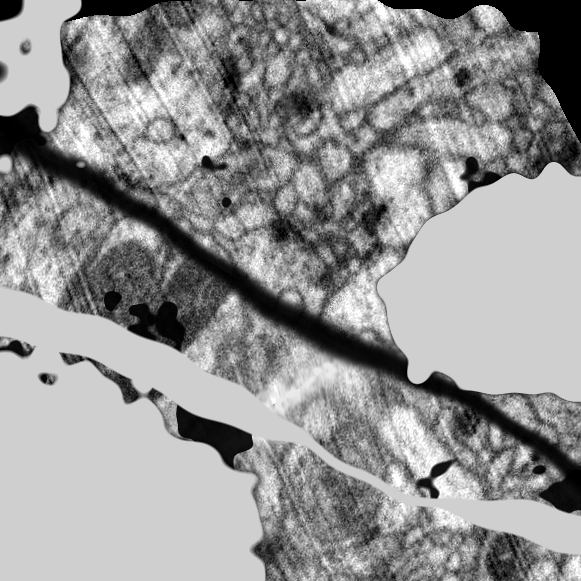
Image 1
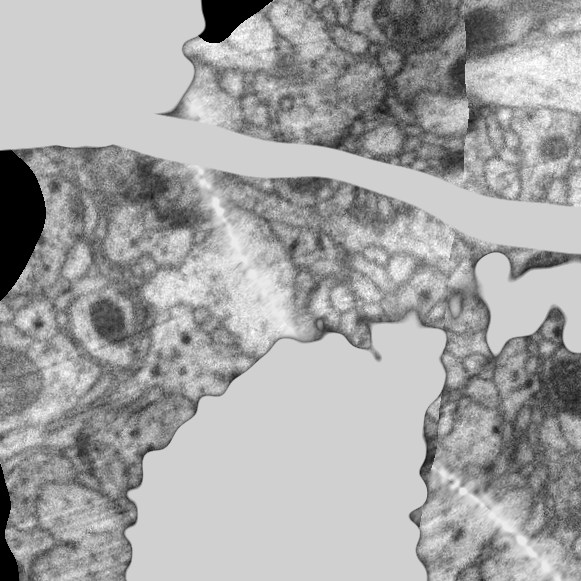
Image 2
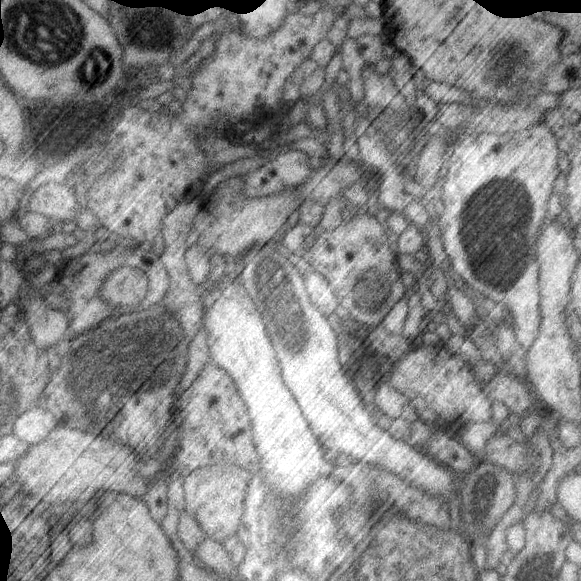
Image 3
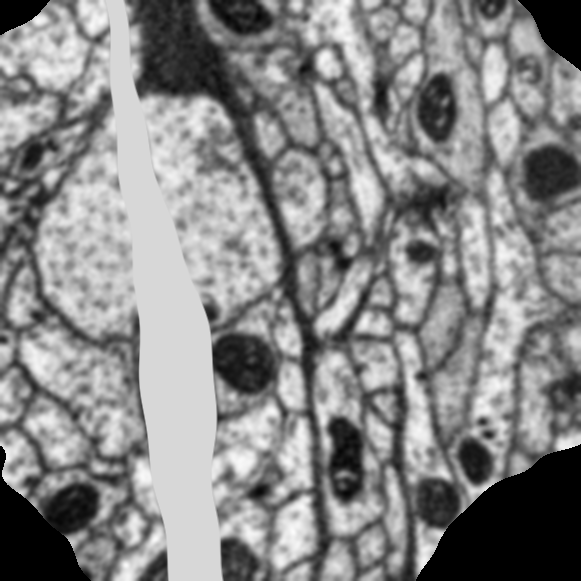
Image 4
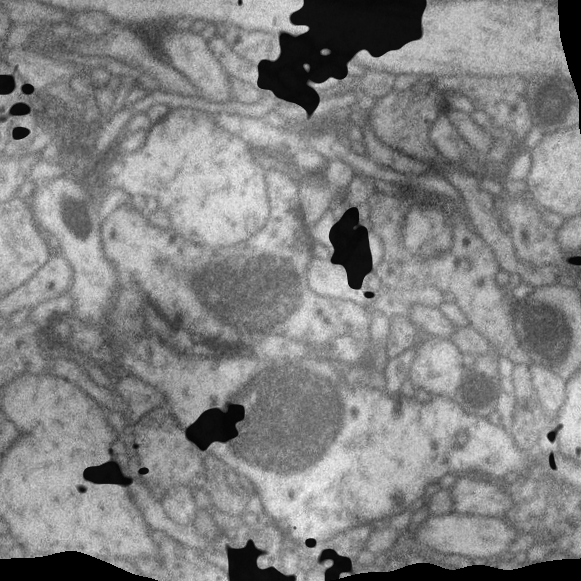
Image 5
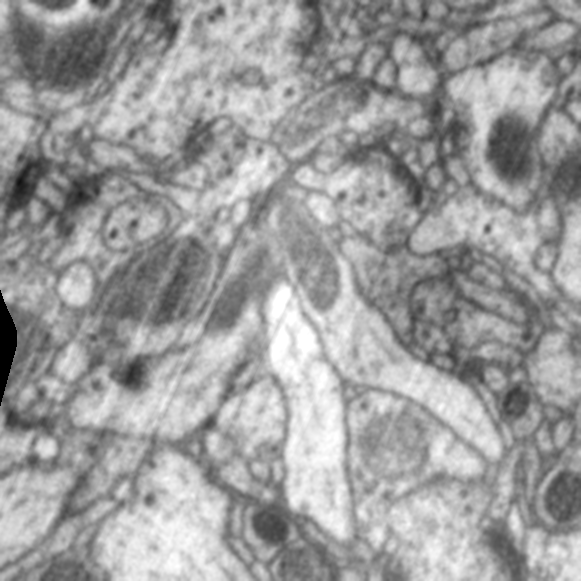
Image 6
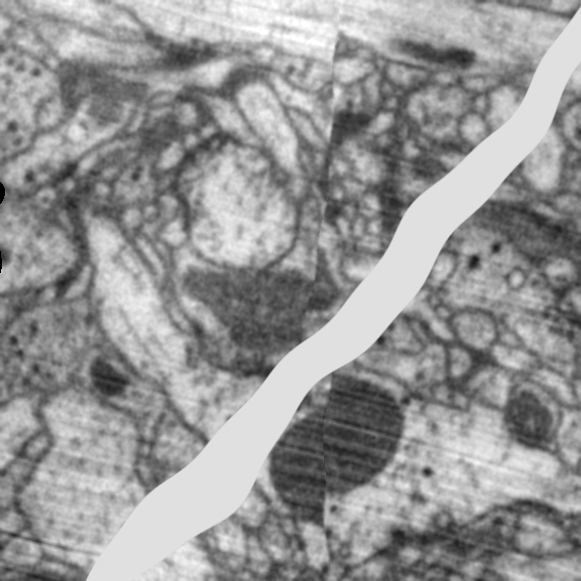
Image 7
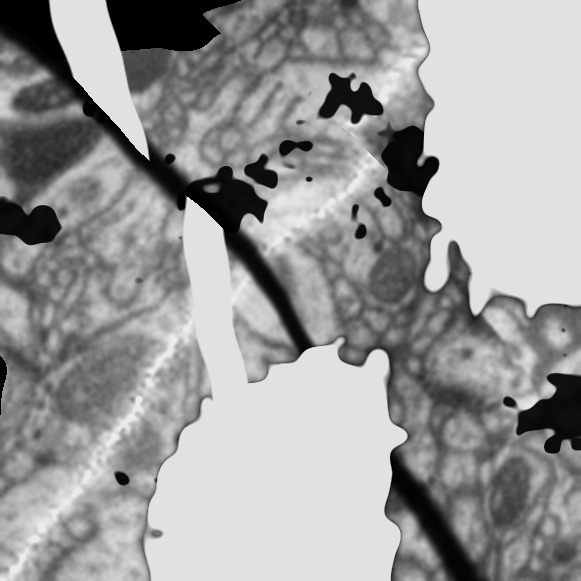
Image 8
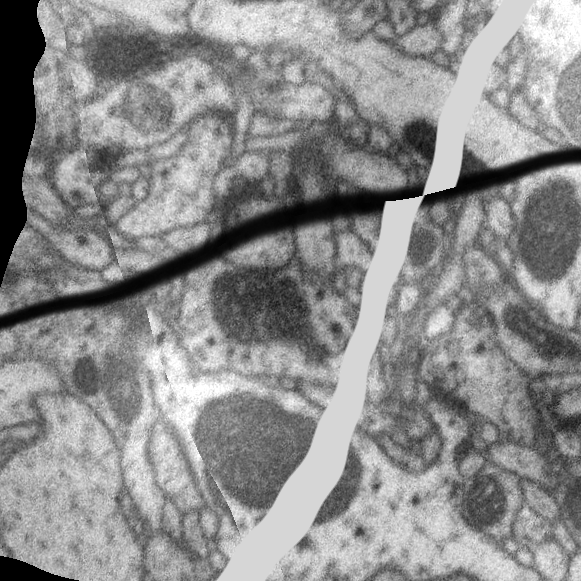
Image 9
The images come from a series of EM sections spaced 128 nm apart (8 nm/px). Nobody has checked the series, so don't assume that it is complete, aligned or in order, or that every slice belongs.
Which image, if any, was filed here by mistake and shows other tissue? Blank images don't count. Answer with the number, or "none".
4

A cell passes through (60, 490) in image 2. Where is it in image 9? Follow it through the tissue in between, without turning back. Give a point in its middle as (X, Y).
(59, 508)

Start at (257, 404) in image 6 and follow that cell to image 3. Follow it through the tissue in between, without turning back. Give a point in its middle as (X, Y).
(216, 496)

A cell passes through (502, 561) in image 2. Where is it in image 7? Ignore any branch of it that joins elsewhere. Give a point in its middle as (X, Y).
(534, 534)

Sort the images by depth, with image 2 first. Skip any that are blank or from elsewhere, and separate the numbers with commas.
2, 5, 7, 9, 8, 3, 6, 1

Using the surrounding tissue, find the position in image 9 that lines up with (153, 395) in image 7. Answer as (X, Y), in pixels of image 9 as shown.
(134, 403)

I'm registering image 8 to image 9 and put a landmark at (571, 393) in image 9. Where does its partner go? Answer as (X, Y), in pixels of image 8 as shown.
(565, 317)

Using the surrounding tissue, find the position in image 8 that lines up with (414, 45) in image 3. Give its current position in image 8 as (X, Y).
(372, 11)

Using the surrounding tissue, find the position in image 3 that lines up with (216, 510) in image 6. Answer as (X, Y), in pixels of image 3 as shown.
(185, 576)

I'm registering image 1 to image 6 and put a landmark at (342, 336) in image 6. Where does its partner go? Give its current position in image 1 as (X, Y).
(283, 353)

